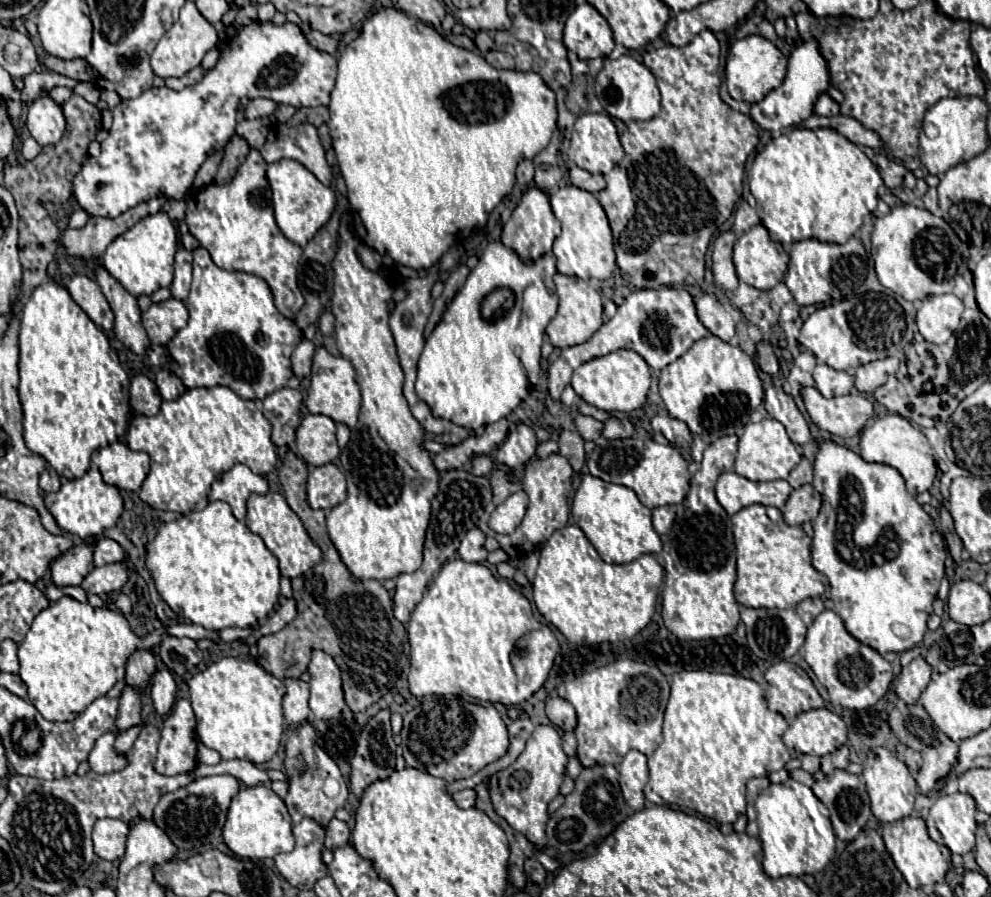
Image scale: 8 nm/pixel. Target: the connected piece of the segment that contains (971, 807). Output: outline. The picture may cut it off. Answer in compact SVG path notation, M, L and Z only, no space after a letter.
M941 793L929 809L929 817L935 821L943 843L951 853L965 855L975 845L975 801L965 793Z

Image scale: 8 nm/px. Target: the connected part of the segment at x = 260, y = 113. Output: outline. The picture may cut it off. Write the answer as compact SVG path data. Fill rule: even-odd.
M251 99L247 103L247 107L243 109L247 119L255 119L255 117L269 117L279 105L271 99Z

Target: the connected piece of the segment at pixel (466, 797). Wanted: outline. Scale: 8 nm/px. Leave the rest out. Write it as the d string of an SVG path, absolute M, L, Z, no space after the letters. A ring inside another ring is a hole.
M465 789L465 791L457 791L457 793L453 793L453 799L457 801L459 807L469 809L469 807L475 805L475 801L477 801L477 793L475 793L473 789Z

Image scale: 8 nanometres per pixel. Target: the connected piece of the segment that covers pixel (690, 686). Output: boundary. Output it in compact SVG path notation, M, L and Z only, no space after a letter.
M703 669L683 670L673 675L671 697L665 709L663 743L649 757L649 783L645 797L655 805L671 805L679 809L697 811L717 823L735 823L745 813L745 785L753 777L765 777L771 771L783 769L791 757L781 741L787 729L785 719L779 713L767 709L765 691L753 679L709 673Z

